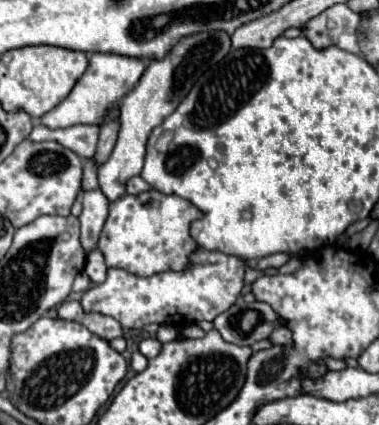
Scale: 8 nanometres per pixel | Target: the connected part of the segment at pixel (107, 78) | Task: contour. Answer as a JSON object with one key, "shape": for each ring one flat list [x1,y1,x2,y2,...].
{"shape":[[101,52,91,54,89,68,81,76,81,80,77,80,71,94,61,104,57,104,51,112,41,116,39,122,53,130,69,128,75,124,101,124,101,114,105,114,109,106,119,106,125,94,129,94,135,88,143,70,145,70,143,58,129,58,121,54,101,54]]}

